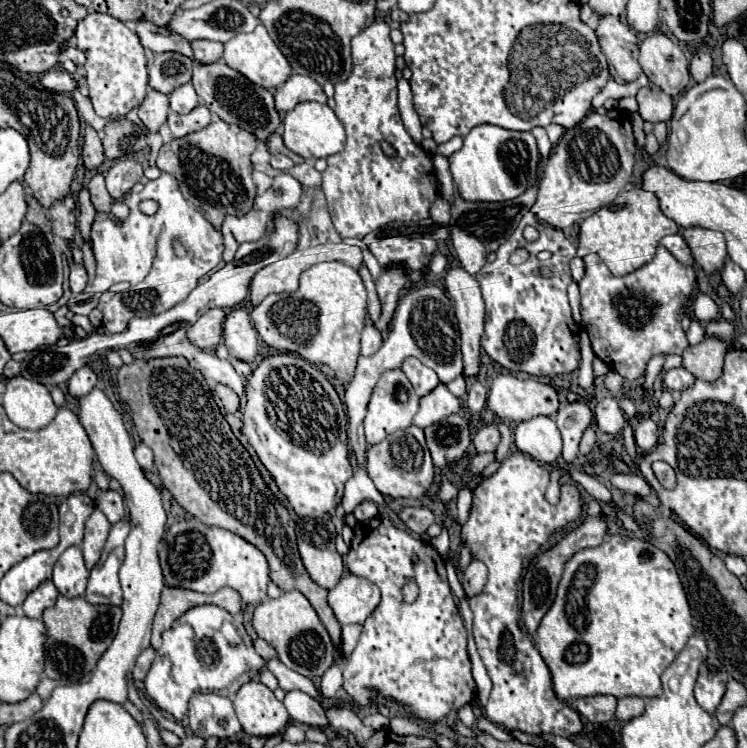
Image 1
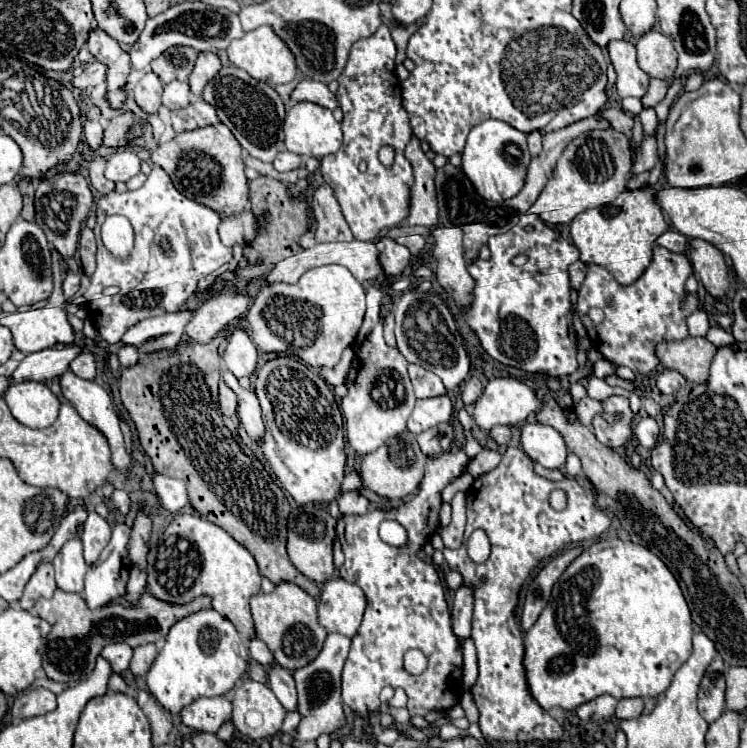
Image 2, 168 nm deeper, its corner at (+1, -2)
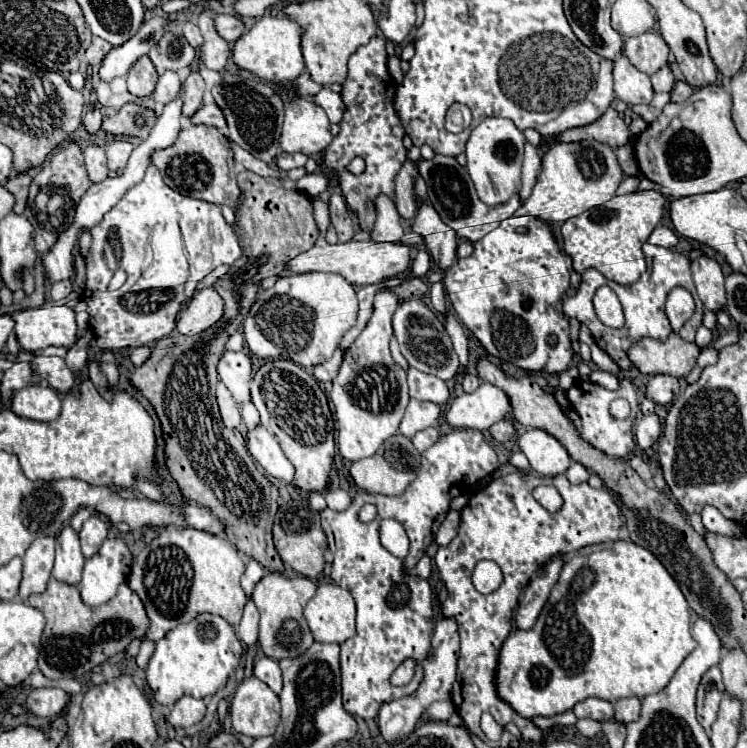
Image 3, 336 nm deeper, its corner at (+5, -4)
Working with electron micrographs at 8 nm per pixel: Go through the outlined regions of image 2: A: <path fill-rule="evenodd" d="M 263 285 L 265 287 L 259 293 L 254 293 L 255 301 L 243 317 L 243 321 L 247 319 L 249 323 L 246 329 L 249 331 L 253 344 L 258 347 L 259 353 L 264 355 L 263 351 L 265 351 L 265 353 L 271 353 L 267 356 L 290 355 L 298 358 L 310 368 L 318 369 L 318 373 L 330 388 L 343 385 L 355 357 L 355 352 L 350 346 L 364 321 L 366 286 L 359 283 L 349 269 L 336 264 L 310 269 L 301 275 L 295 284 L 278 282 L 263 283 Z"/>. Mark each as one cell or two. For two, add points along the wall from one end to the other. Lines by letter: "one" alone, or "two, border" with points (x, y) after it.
A: two, border (349, 348), (347, 347), (342, 352), (335, 364), (332, 366), (322, 366), (318, 369)

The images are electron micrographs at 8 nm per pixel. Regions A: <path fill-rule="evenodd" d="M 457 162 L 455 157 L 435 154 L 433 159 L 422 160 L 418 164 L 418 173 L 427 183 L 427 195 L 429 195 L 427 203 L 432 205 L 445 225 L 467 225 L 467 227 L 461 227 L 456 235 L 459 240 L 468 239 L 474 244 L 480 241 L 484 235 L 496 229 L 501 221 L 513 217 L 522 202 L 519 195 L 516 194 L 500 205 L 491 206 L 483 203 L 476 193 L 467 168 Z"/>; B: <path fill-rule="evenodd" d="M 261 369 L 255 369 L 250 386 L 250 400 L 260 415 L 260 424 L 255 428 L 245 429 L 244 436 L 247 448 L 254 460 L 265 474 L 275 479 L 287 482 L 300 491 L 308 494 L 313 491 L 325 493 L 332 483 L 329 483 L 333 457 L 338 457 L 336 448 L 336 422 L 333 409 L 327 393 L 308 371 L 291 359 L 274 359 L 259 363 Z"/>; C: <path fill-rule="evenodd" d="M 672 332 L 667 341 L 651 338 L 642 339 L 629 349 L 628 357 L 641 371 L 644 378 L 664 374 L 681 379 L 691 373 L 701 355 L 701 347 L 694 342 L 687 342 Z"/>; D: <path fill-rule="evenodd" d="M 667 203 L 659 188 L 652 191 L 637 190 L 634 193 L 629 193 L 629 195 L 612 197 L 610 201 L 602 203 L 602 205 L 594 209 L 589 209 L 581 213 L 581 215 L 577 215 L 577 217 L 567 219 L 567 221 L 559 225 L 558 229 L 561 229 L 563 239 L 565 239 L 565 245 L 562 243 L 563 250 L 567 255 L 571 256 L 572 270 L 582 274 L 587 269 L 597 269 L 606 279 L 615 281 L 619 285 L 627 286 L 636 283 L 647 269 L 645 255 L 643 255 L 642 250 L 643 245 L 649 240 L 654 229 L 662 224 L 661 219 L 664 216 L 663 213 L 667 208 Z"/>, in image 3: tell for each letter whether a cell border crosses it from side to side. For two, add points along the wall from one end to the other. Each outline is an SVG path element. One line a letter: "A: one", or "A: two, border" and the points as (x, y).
A: one
B: two, border (260, 424), (274, 437), (282, 453), (292, 466), (292, 483)
C: one
D: one

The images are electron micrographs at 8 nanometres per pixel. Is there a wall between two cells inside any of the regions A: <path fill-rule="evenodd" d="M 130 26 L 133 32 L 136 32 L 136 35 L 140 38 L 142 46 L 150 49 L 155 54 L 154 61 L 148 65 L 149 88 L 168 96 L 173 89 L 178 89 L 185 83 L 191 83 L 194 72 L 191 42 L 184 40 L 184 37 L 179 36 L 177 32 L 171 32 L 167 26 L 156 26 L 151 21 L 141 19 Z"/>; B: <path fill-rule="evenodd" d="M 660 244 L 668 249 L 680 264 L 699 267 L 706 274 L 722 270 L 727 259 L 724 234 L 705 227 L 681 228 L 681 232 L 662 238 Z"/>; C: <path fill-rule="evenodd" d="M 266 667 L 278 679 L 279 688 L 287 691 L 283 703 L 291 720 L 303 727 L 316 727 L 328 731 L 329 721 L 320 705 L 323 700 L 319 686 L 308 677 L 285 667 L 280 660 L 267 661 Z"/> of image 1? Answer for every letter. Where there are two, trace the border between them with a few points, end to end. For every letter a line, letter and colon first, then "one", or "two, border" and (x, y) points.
A: two, border (155, 54), (164, 51), (175, 51), (191, 59)
B: two, border (681, 232), (681, 237), (687, 244), (696, 266)
C: two, border (287, 691), (292, 689), (301, 690), (319, 702)

